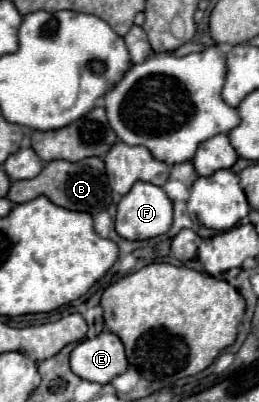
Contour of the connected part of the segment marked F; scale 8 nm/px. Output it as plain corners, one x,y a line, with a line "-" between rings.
138,181
118,203
116,213
116,233
128,241
138,239
152,239
162,233
166,233
172,227
172,201
162,191
162,187
156,187
152,183

